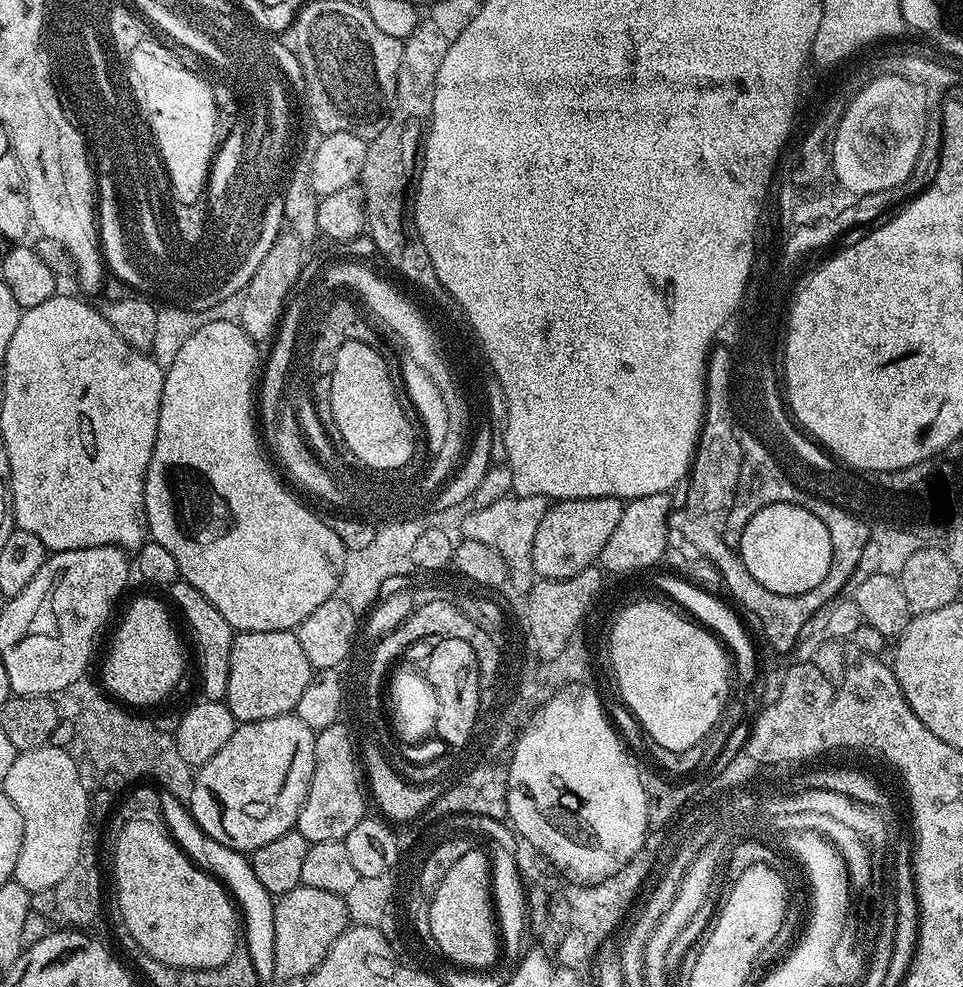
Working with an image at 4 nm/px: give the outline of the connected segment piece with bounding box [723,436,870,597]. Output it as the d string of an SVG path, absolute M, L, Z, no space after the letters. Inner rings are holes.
M744 436L742 438L742 450L744 450L744 462L742 462L742 476L740 476L740 490L738 490L738 498L734 504L732 514L726 518L723 526L723 541L732 549L737 549L740 545L742 534L745 532L746 524L750 522L750 518L754 516L760 509L764 509L768 505L774 504L794 504L802 506L803 509L810 510L810 514L814 518L818 518L826 530L830 533L831 560L830 567L823 578L822 583L830 586L834 590L834 595L841 595L844 588L848 585L851 576L853 576L859 562L864 554L864 547L869 538L870 530L864 520L859 519L847 510L837 510L818 502L814 498L804 496L802 492L794 492L794 488L786 482L786 478L778 472L778 468L774 466L774 462L768 458L768 454L750 438Z

